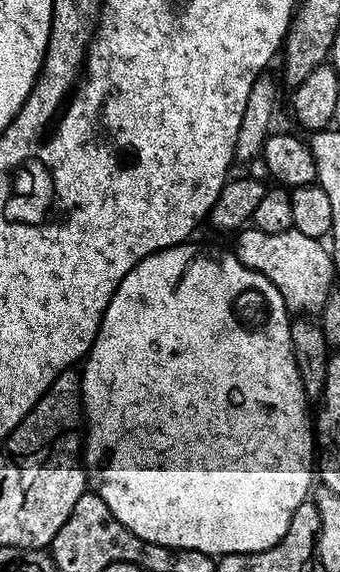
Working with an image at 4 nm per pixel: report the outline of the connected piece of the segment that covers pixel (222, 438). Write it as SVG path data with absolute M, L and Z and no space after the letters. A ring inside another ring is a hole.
M190 244L157 249L136 263L136 267L124 275L108 303L108 311L104 311L100 331L80 369L86 480L89 488L108 503L108 511L112 511L114 518L124 523L132 535L148 543L169 549L204 551L211 555L264 551L275 545L284 531L288 531L288 523L292 523L296 507L311 496L316 481L316 429L312 424L311 406L300 383L300 371L296 371L296 359L292 355L292 317L278 288L264 274L244 267L231 250L229 253L226 249L213 249L210 245Z

